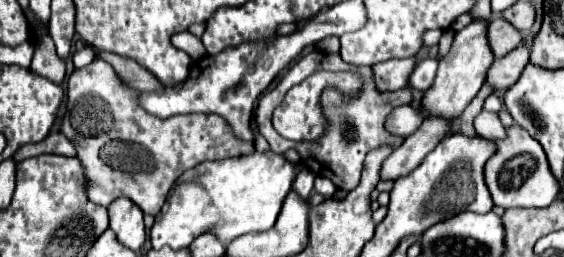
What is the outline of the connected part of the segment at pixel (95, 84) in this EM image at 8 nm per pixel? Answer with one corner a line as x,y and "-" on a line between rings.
100,58
72,72
66,106
68,114
60,130
74,142
78,160
86,170
86,178
90,180
88,198
100,206
128,198
144,214
156,216
184,170
204,160
254,152
254,142
236,140
226,122
216,114
186,114
160,120
144,112
138,106
138,92
126,88
114,68

